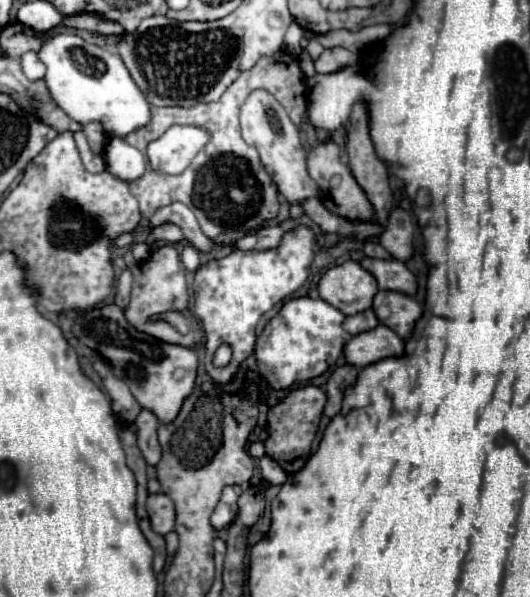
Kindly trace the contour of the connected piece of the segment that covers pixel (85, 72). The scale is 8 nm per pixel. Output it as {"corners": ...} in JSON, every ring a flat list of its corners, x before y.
{"corners":[[54,33,46,37,38,59,46,65,46,85,52,99,78,123,98,121,108,135,124,137,150,121,150,105,132,81,120,55,84,41,76,33]]}

